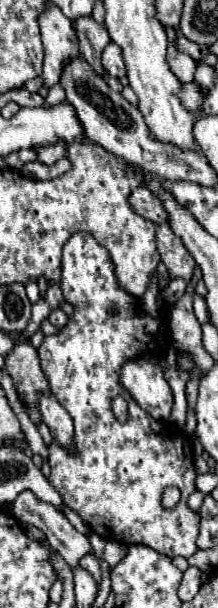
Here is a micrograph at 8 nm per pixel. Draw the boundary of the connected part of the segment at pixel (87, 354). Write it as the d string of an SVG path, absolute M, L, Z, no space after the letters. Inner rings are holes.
M75 232L63 246L63 258L61 258L61 290L65 300L73 306L73 314L69 316L69 322L59 328L57 334L45 336L43 344L39 346L39 360L41 370L49 382L51 392L59 400L59 404L69 412L75 432L73 432L73 450L67 446L61 446L57 440L49 446L49 464L51 474L49 480L59 490L65 506L69 506L73 512L81 516L89 528L99 534L107 542L121 542L125 546L129 544L145 544L161 554L167 554L169 558L193 556L197 548L197 536L199 536L199 514L193 512L187 506L187 498L191 492L197 490L195 480L195 454L191 448L189 436L185 436L177 426L169 426L163 422L157 422L155 418L149 418L141 406L133 400L133 396L121 386L121 366L133 358L147 358L149 348L151 356L159 358L159 350L165 350L169 346L169 328L163 328L163 320L167 322L167 316L151 316L149 312L137 312L139 302L135 296L125 292L117 278L115 278L115 264L107 252L105 246L101 246L89 232ZM115 308L119 314L111 316L109 310ZM115 396L123 396L129 404L129 416L131 420L121 424L117 422L111 400ZM167 486L181 488L181 500L173 510L161 508L161 494Z

